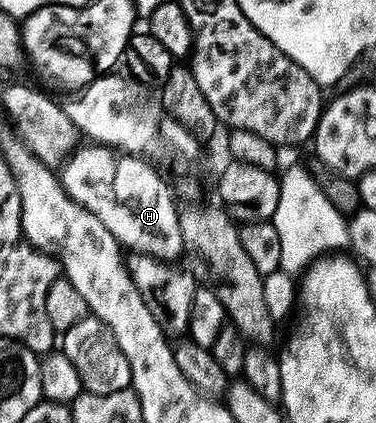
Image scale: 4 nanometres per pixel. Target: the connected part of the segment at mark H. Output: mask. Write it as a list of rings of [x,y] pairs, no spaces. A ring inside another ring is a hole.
[[[83,145],[66,155],[63,170],[58,171],[59,180],[68,196],[93,212],[97,220],[109,228],[120,247],[164,260],[178,259],[178,254],[182,255],[184,248],[177,198],[172,187],[170,190],[166,180],[151,167],[154,165],[142,156],[110,146]]]

